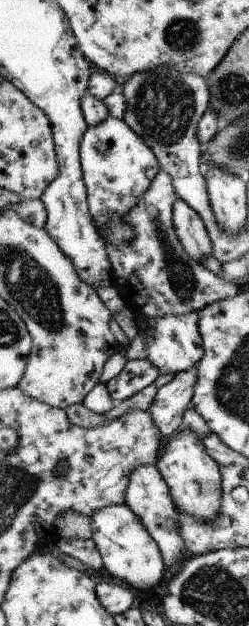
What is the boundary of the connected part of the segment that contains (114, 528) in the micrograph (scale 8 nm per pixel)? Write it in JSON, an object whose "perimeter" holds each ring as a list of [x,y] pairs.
{"perimeter":[[[127,504],[101,508],[90,516],[92,540],[102,556],[104,568],[113,578],[131,586],[132,590],[149,590],[159,584],[163,577],[167,577],[167,568],[159,545],[153,540],[140,517]]]}

